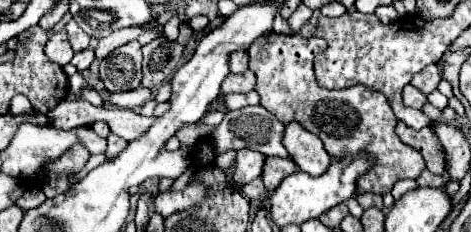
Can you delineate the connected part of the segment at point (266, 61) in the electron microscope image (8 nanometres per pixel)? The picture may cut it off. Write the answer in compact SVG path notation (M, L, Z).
M267 33L255 39L255 43L247 49L249 53L249 69L255 73L257 83L255 91L259 93L261 105L273 113L283 125L297 121L307 131L317 135L325 151L333 159L341 159L345 155L353 155L359 151L371 153L377 163L373 169L359 179L357 191L373 191L385 195L393 189L399 179L417 179L421 169L425 169L423 157L413 147L401 143L395 135L395 115L383 93L367 89L363 85L329 91L319 87L313 73L313 57L317 51L325 49L325 41L319 37L301 37L301 35L279 35Z

